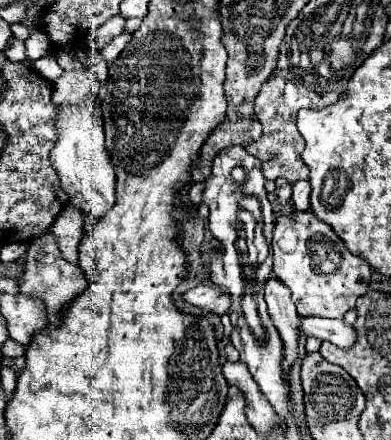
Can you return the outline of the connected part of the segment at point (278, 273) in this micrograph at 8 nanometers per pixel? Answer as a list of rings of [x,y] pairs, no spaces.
[[[311,211],[297,213],[289,223],[275,225],[273,275],[289,287],[299,317],[343,319],[343,315],[355,307],[355,301],[369,289],[371,271],[371,265],[351,255],[333,229]]]

